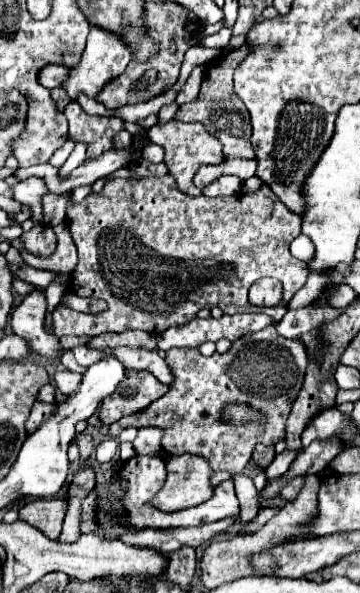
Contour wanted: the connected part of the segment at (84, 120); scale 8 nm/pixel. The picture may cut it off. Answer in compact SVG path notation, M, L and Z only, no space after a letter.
M69 102L67 108L65 108L65 116L69 120L69 136L76 142L82 142L87 144L87 158L85 162L89 160L97 160L103 152L107 150L113 150L113 138L117 132L123 130L123 120L117 118L117 116L89 116L83 112L83 108L77 104L77 102Z

